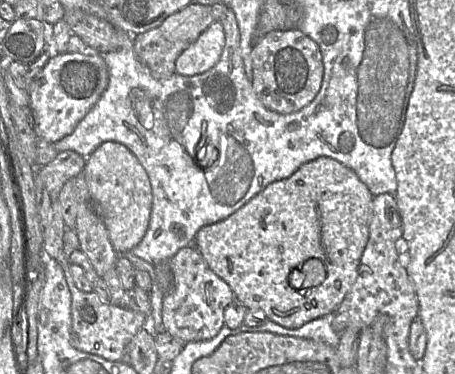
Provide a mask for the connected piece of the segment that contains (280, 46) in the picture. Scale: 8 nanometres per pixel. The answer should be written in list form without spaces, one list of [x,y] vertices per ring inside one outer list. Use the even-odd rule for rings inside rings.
[[[298,29],[265,34],[253,47],[252,86],[261,103],[270,111],[291,114],[309,105],[320,91],[324,64],[318,44]]]

